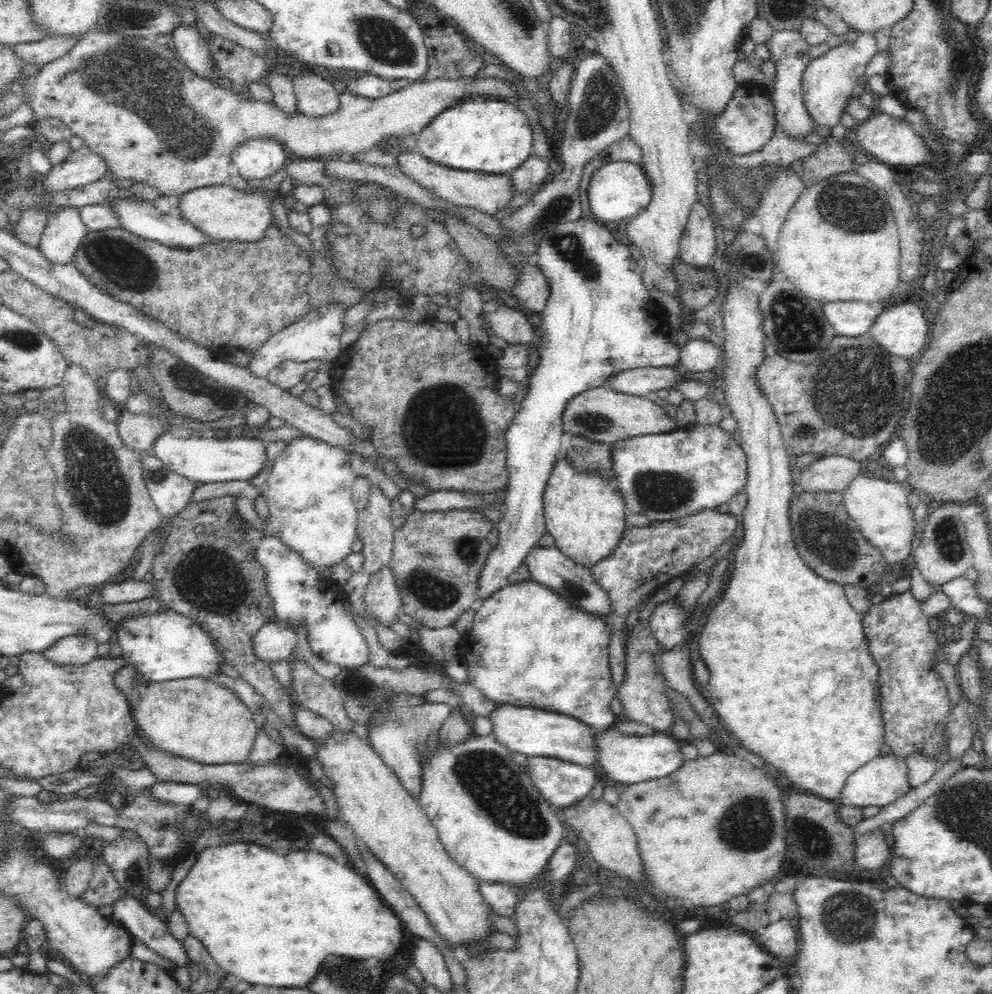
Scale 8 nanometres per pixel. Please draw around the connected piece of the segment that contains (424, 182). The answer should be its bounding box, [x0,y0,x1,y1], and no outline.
[396,150,514,216]

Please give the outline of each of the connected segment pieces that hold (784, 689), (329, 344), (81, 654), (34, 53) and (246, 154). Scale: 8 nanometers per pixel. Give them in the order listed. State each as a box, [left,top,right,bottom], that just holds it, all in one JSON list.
[[696,272,885,801],[246,305,344,378],[42,634,98,666],[10,36,81,66],[231,137,288,181]]

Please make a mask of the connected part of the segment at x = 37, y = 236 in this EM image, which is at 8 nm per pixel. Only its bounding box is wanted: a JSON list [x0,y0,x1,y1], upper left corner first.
[11,208,49,247]

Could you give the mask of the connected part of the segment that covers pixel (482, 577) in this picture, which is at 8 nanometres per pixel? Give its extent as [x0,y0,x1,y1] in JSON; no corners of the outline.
[476,218,681,605]

